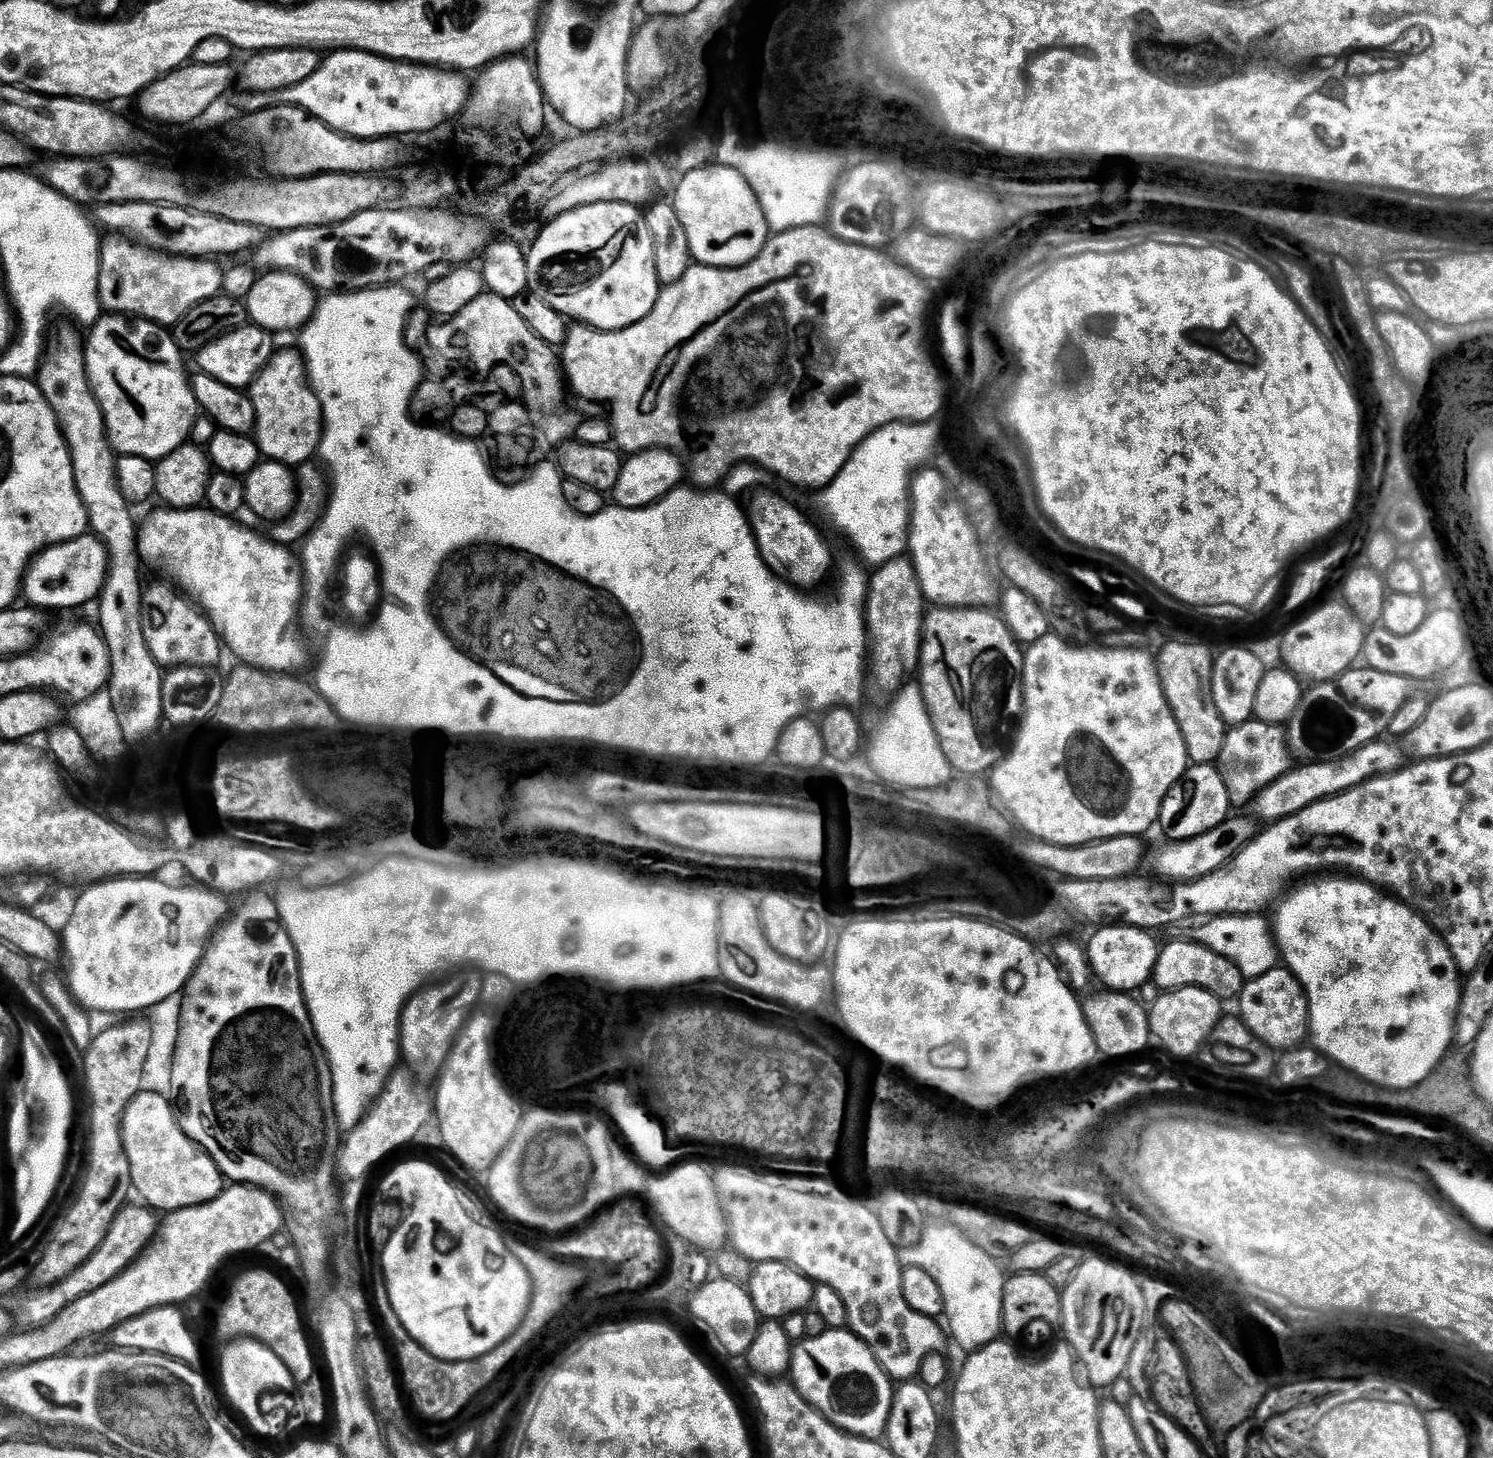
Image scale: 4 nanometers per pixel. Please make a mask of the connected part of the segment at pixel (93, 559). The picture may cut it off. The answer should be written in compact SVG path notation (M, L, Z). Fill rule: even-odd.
M91 534L80 536L65 544L55 544L41 552L24 573L22 596L31 607L80 608L99 597L104 589L104 577L108 575L108 551L104 544Z

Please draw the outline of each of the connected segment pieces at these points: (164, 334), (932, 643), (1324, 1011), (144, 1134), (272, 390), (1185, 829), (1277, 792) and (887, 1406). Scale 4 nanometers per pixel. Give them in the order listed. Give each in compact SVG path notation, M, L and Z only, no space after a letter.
M123 314L101 315L89 332L92 333L87 333L84 349L88 380L104 415L104 430L113 449L122 456L158 462L166 458L166 454L189 443L198 409L189 373L184 373L185 357L176 345L173 333L149 320L129 318Z
M937 607L935 610L929 611L924 618L924 639L921 642L919 676L919 690L924 695L924 701L932 719L932 725L938 734L940 745L950 762L953 773L977 778L991 773L992 769L1008 755L1014 743L1018 725L1021 723L1024 715L1024 652L1021 645L1017 644L1016 639L1010 634L1010 630L1004 625L1003 619L993 611L983 609Z
M1340 878L1344 880L1320 880L1317 884L1308 884L1297 890L1293 896L1287 895L1275 909L1274 935L1283 963L1293 972L1304 987L1308 997L1308 1023L1310 1040L1329 1061L1341 1069L1352 1073L1353 1077L1377 1084L1379 1088L1409 1088L1430 1075L1440 1067L1449 1055L1456 1035L1456 1018L1460 1015L1460 993L1462 991L1462 973L1456 967L1454 958L1444 939L1429 926L1413 908L1403 904L1391 894L1385 894L1376 885L1359 878Z
M142 1090L132 1099L124 1115L122 1138L126 1158L130 1158L130 1178L132 1188L141 1196L147 1207L160 1214L177 1212L190 1206L198 1206L218 1198L218 1194L226 1187L226 1178L218 1170L218 1166L204 1151L188 1137L176 1120L175 1111L167 1095L159 1096L156 1092Z
M277 351L273 354L268 365L257 374L255 382L251 384L250 395L254 417L254 439L260 448L261 457L289 466L309 463L317 455L320 438L324 435L324 416L320 413L320 403L308 379L308 369L303 355L299 351Z
M1192 764L1182 779L1172 787L1170 794L1166 794L1158 828L1159 831L1164 831L1169 836L1167 839L1172 842L1198 838L1198 834L1206 834L1206 830L1214 830L1214 826L1228 819L1233 808L1219 767L1216 764Z
M1381 738L1354 750L1348 756L1343 756L1341 760L1317 760L1293 767L1291 772L1278 778L1278 782L1266 786L1266 790L1257 794L1254 801L1254 809L1256 808L1257 812L1255 815L1262 816L1266 822L1285 820L1306 810L1306 806L1314 806L1314 802L1322 802L1326 798L1342 794L1354 786L1365 784L1374 776L1390 776L1400 771L1406 764L1405 749L1403 747L1400 749L1396 744L1399 743L1388 738Z
M829 1330L821 1337L810 1337L797 1343L792 1348L790 1380L802 1398L806 1398L806 1402L810 1402L810 1406L822 1413L835 1428L867 1440L880 1440L887 1433L894 1395L893 1381L884 1373L878 1358L874 1358L866 1342L859 1340L852 1331Z

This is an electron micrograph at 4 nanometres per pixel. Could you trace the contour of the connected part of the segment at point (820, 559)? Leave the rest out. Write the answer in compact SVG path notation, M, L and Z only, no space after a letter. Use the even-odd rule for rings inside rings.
M757 491L752 505L747 505L746 517L751 528L752 537L756 539L756 545L760 551L760 557L764 559L764 565L769 568L779 579L792 585L797 590L809 590L816 585L830 568L830 552L819 534L812 529L811 524L804 518L803 514L791 504L784 496L776 492Z

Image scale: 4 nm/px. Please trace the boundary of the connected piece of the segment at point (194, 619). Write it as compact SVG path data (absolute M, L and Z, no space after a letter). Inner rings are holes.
M149 587L144 594L142 630L150 654L164 670L174 668L215 669L215 664L220 660L220 648L222 652L220 635L216 633L207 616L200 612L191 601L184 599L171 587L168 588Z

